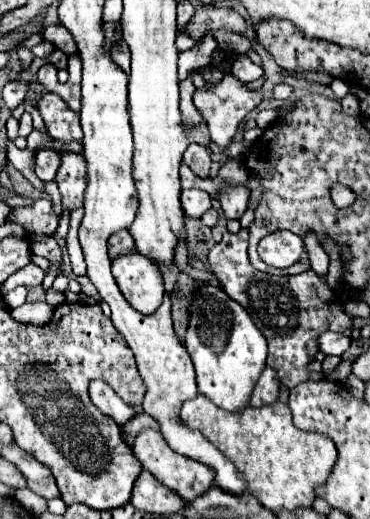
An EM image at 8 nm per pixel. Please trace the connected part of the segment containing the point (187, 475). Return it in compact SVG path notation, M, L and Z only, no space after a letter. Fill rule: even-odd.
M152 429L142 431L136 437L136 443L134 443L132 451L134 451L136 459L142 463L142 467L146 471L150 471L170 491L174 491L176 495L180 495L180 499L184 503L192 503L196 497L204 495L212 487L212 483L214 483L214 471L208 465L204 465L200 461L194 461L194 459L188 459L188 457L172 451L168 447L168 443L164 441L164 437L162 437L160 431L152 431Z

